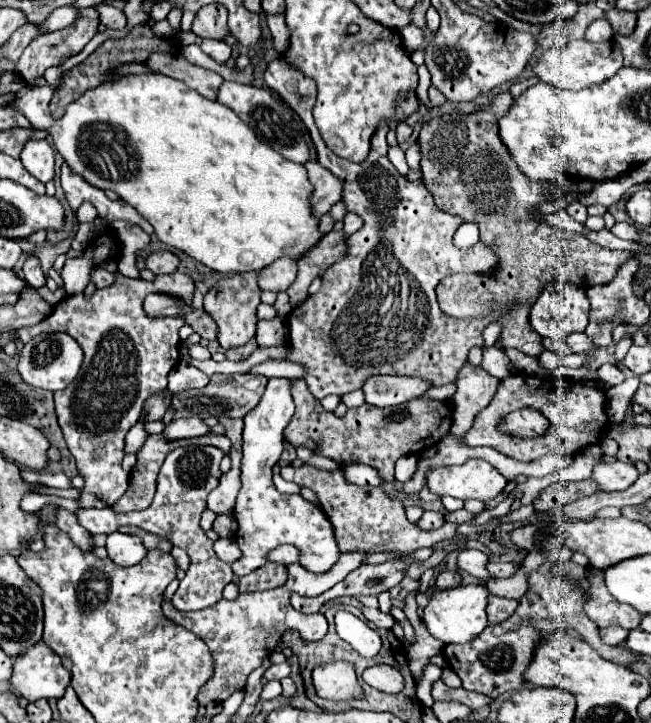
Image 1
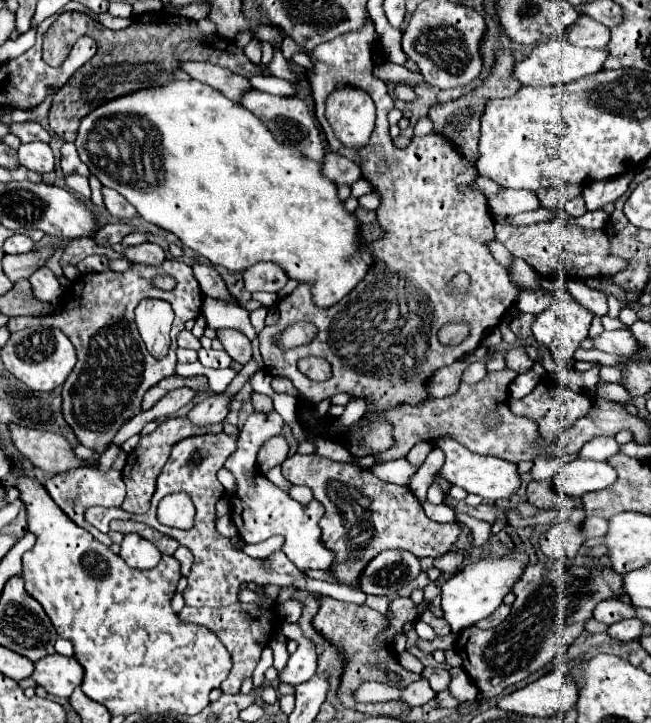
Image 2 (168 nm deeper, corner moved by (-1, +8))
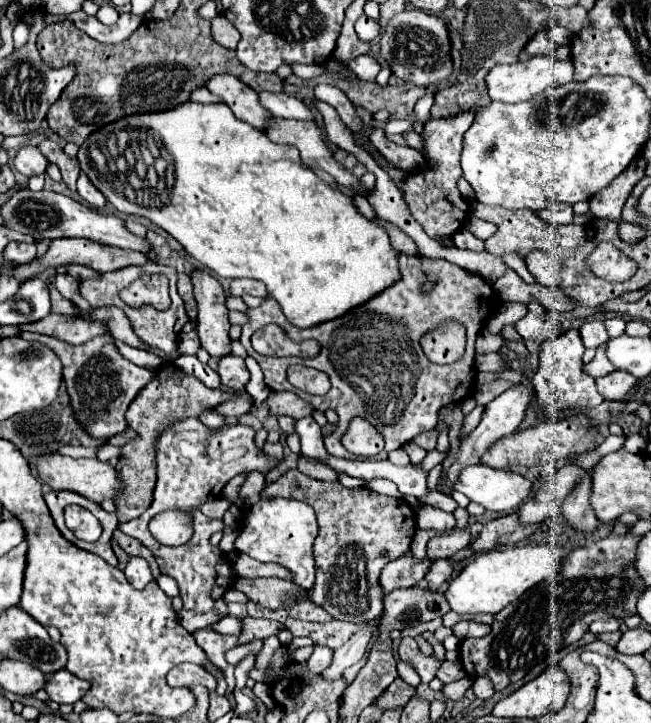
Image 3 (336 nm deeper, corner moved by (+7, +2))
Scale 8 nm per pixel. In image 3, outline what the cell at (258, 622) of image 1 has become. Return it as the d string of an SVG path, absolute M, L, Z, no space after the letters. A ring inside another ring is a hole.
M205 627L193 633L195 641L199 643L199 647L207 653L207 657L211 659L211 663L215 667L219 667L225 673L225 681L227 681L227 693L235 691L235 677L233 677L233 665L229 665L225 661L225 653L233 647L239 645L239 639L235 635L221 635L217 631L213 631L213 627Z

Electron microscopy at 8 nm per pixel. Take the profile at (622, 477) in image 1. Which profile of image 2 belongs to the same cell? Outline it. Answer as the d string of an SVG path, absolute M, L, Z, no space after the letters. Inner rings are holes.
M575 459L563 465L551 479L553 489L563 497L581 499L585 493L601 491L615 483L615 469L603 461Z

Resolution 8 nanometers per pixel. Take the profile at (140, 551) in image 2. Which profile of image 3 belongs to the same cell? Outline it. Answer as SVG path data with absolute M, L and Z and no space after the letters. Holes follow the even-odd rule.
M129 557L127 565L125 565L125 577L135 589L143 589L153 579L151 571L149 571L149 563L139 557Z

